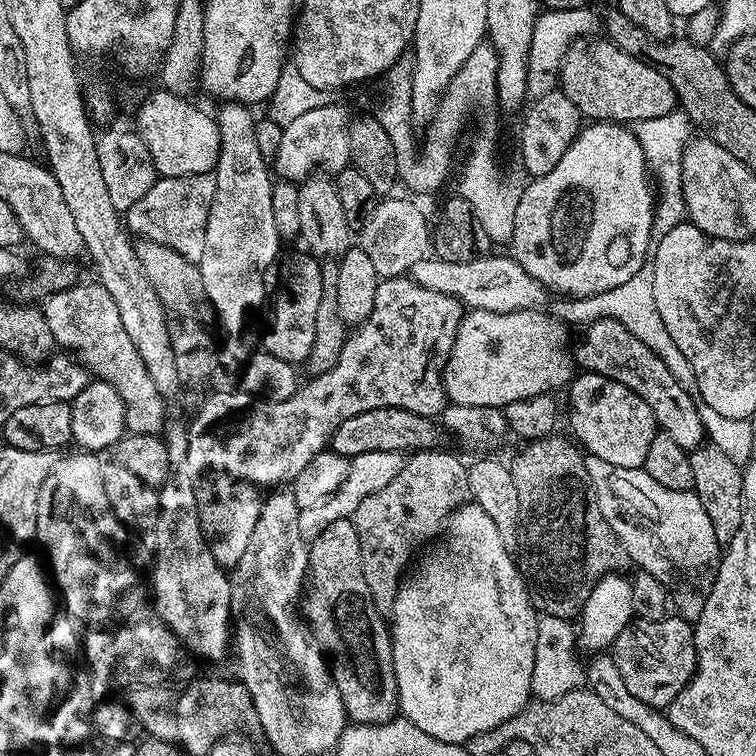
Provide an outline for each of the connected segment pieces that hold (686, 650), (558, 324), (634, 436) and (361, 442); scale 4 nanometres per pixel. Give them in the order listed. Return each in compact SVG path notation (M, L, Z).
M669 614L660 620L633 619L610 647L618 674L634 698L651 708L667 709L682 694L682 690L696 675L696 647L693 625L678 614Z
M477 308L465 311L442 372L447 399L462 406L504 408L520 399L563 389L574 376L574 352L570 340L568 344L568 332L569 325L563 320L539 308L513 312Z
M581 371L567 392L571 435L582 445L583 451L605 462L614 462L614 466L643 469L646 450L650 450L650 442L658 431L650 406L646 406L634 390L622 386L622 382L614 382L597 372Z
M379 408L354 414L354 418L346 418L346 422L342 422L342 426L338 426L332 435L330 448L349 458L358 454L370 454L374 450L411 454L437 447L441 443L440 432L442 433L441 425L431 416L414 414L405 408Z

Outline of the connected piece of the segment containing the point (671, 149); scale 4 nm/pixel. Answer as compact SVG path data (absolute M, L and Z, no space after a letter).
M677 110L660 118L635 121L634 131L648 163L648 171L654 177L654 184L658 189L655 193L656 210L652 217L652 230L653 233L663 234L686 220L682 194L682 154L689 140L693 139L694 129L688 121L688 115Z

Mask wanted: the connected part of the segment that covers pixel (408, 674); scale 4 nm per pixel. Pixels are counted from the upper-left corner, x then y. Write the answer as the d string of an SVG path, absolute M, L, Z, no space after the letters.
M469 502L463 504L457 512L453 512L447 522L446 531L443 533L443 540L444 545L432 556L432 564L428 560L424 560L421 562L420 568L413 567L403 577L396 595L390 617L394 678L398 682L398 700L403 719L414 722L414 726L420 727L421 730L426 730L426 734L430 734L430 738L465 745L475 736L492 731L507 720L514 719L529 704L534 678L534 650L538 642L538 630L536 629L538 613L530 602L528 588L524 585L524 577L520 574L513 553L508 552L506 546L502 546L502 538L498 534L498 529L490 519L490 514L486 514L486 510L482 510L482 506Z

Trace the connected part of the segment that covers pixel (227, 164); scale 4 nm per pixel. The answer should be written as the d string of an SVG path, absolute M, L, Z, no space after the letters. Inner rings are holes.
M224 102L219 105L220 113L214 119L220 131L220 157L214 169L216 178L216 197L208 215L206 228L206 250L198 261L200 284L203 295L208 295L216 316L220 319L220 328L228 335L228 348L236 356L247 357L253 351L258 336L252 333L252 324L256 315L266 308L264 295L264 272L276 260L282 251L280 231L274 222L274 202L272 201L273 173L269 161L262 158L258 150L258 141L254 138L257 117L251 116L245 105L235 102Z

